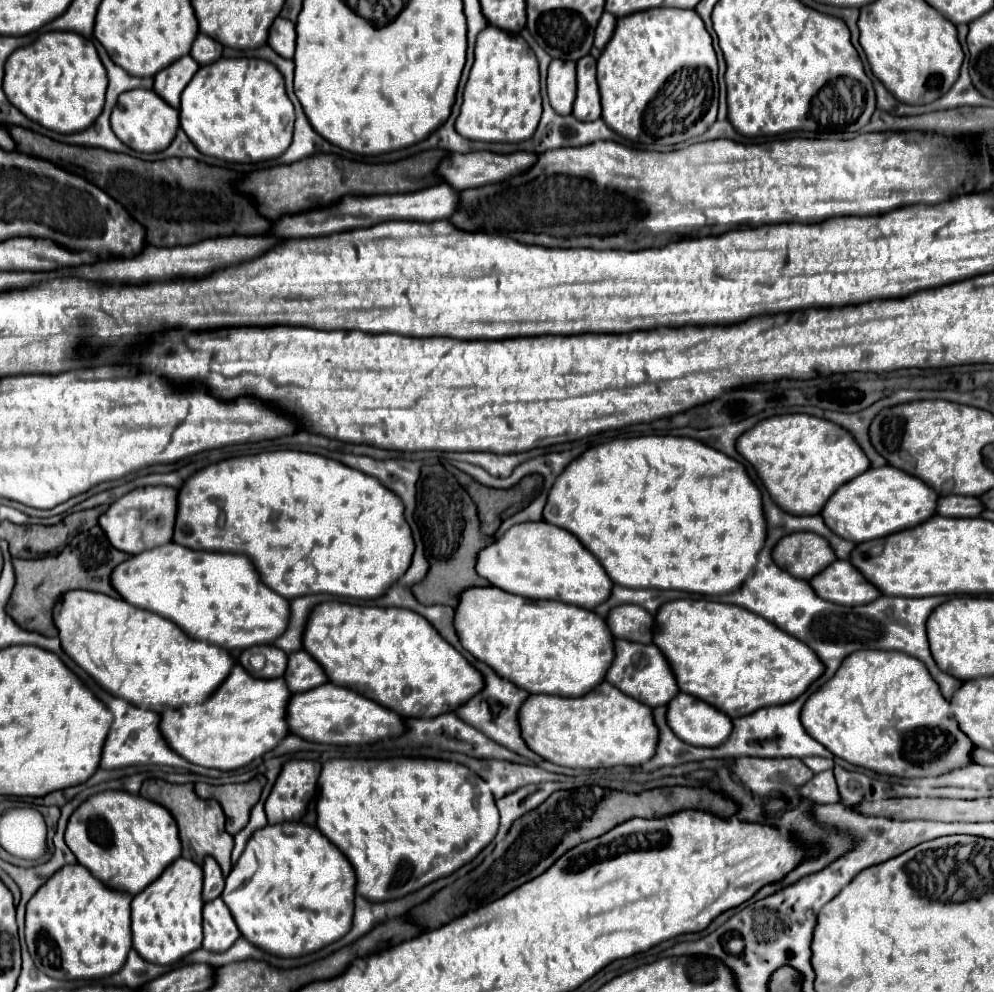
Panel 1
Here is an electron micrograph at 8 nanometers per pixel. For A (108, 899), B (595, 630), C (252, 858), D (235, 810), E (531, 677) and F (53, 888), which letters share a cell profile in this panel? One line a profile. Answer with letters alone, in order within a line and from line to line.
A F
B E
C
D

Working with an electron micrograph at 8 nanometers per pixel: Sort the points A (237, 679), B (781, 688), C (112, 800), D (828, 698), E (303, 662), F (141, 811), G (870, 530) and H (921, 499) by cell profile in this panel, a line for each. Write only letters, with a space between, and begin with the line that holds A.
A
B
C F
D
E
G H

